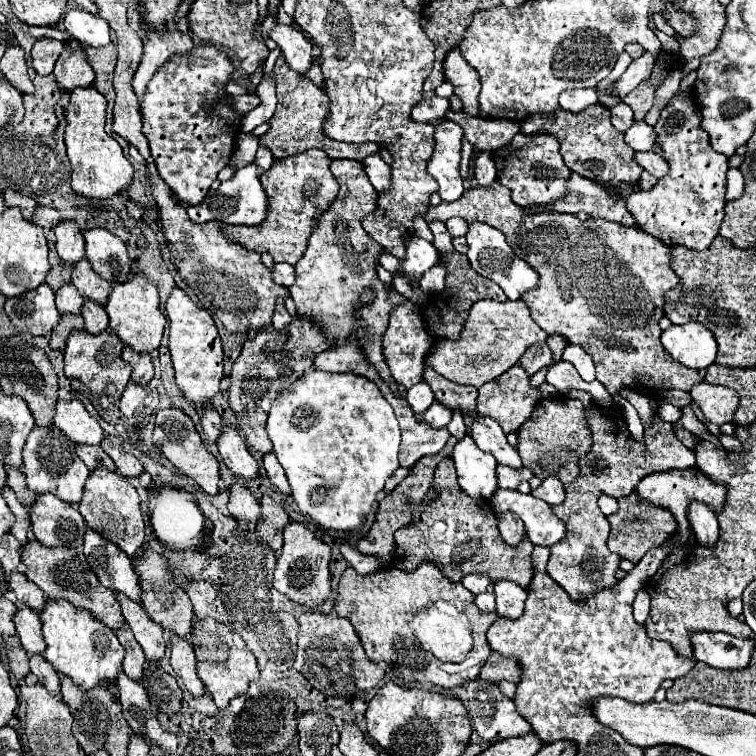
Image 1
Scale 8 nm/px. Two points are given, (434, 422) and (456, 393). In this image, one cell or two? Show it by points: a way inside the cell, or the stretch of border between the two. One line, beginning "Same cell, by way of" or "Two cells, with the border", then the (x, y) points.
Two cells, with the border (435, 401), (436, 403), (443, 404), (443, 406), (446, 406), (447, 408), (449, 408), (449, 410), (452, 411)

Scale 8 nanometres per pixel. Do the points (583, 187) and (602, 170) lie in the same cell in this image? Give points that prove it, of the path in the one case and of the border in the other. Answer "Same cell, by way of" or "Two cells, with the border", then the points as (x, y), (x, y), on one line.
Two cells, with the border (572, 173), (598, 180), (603, 184), (609, 183), (613, 186), (618, 186), (620, 183), (639, 181)

